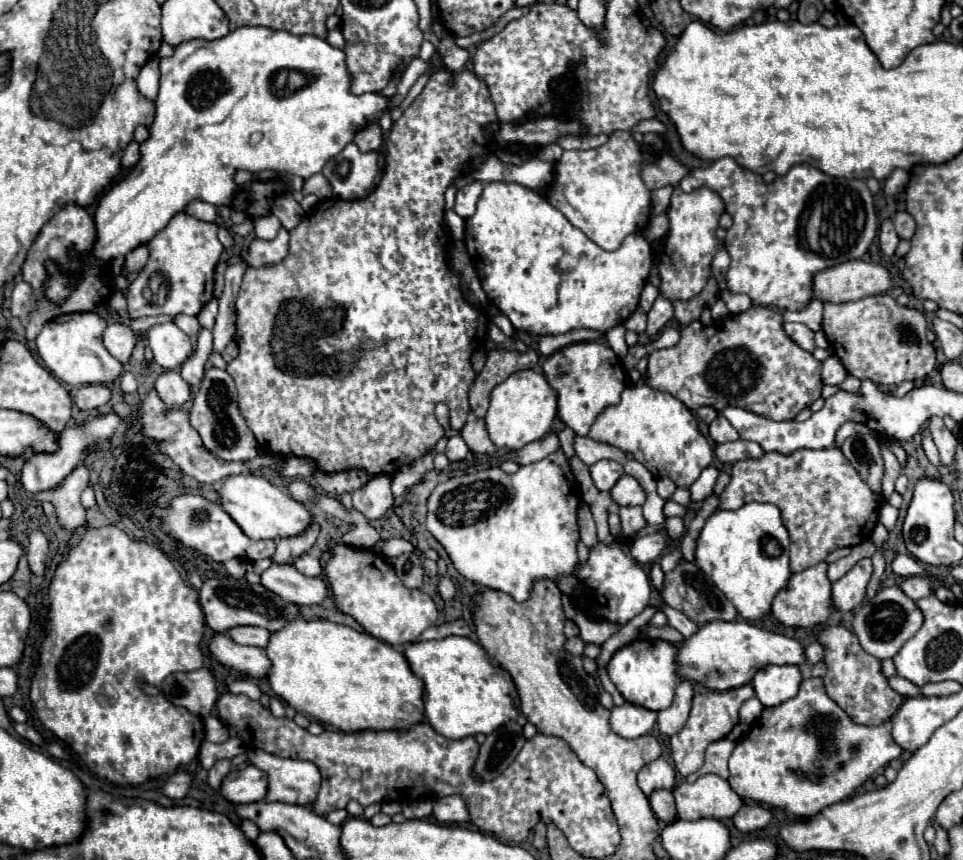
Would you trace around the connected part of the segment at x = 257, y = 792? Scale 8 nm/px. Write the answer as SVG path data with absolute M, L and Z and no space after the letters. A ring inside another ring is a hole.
M245 767L243 771L231 771L221 785L221 795L229 803L255 803L267 795L267 773L257 767Z

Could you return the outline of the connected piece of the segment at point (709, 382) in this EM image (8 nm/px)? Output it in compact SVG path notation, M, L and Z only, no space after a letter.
M753 307L745 313L729 315L723 321L725 327L719 323L705 327L699 321L681 327L681 341L675 347L657 349L649 355L645 383L653 389L671 393L693 411L701 405L709 405L717 411L723 407L741 407L765 415L773 421L791 421L801 409L811 407L811 403L821 397L821 363L785 335L783 319L777 309Z

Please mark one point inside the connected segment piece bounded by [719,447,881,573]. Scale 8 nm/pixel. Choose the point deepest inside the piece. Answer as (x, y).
(824, 504)

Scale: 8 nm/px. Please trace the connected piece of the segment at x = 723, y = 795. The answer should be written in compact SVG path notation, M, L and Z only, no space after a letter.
M701 775L695 783L681 783L673 789L677 817L697 821L703 817L729 819L743 805L741 797L719 775Z

